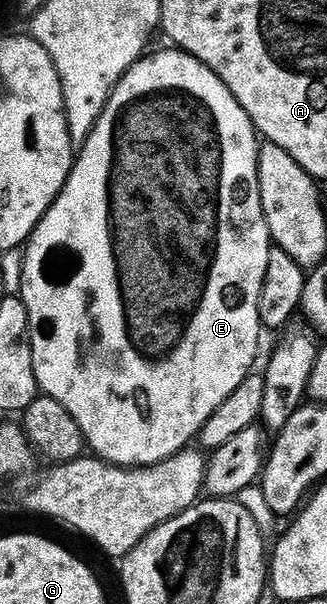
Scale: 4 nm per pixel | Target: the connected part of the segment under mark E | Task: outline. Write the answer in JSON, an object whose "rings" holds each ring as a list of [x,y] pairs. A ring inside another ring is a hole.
{"rings":[[[167,48],[161,53],[149,52],[141,57],[114,87],[95,127],[79,146],[63,191],[28,238],[23,250],[24,266],[20,269],[18,295],[26,303],[30,319],[28,330],[37,386],[66,407],[78,423],[87,448],[96,457],[123,467],[158,464],[189,448],[194,439],[199,438],[200,428],[210,415],[214,415],[214,411],[218,411],[218,407],[222,407],[222,403],[226,403],[230,394],[253,372],[252,364],[256,361],[262,334],[258,299],[262,295],[268,256],[274,248],[258,187],[261,142],[256,126],[238,99],[234,99],[230,87],[226,87],[210,67],[181,49]]]}

